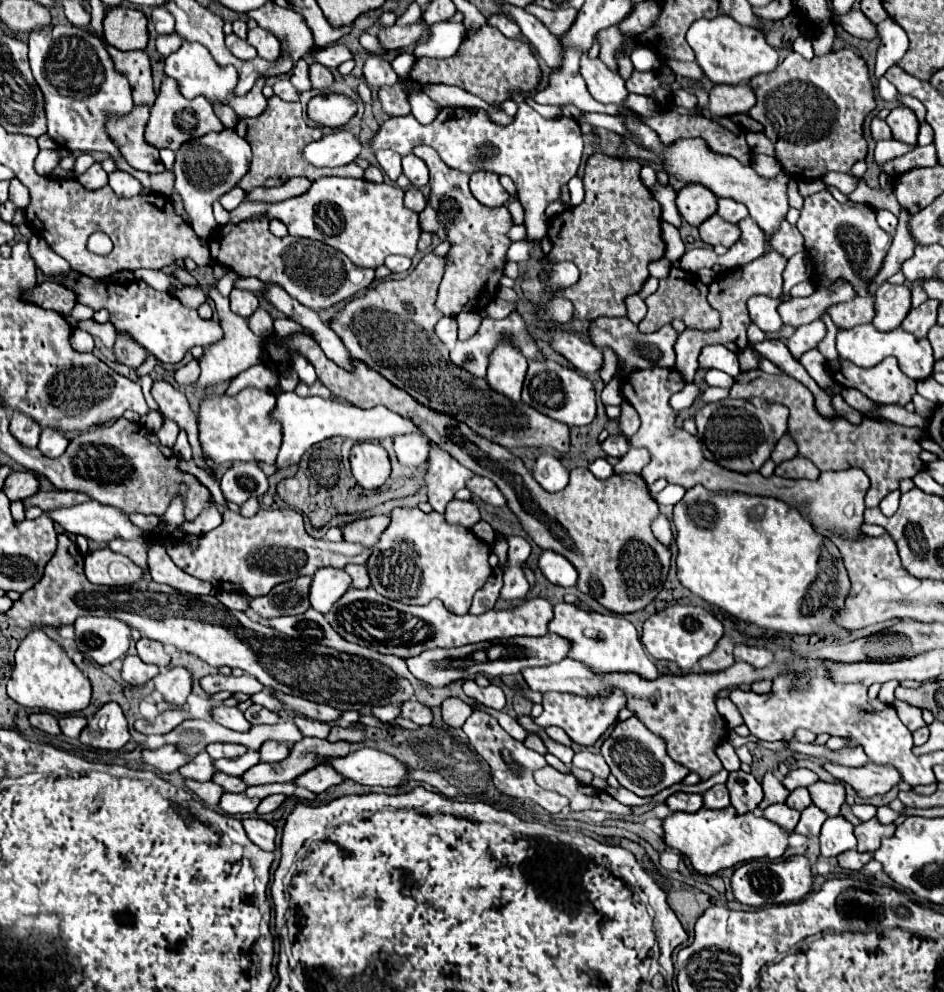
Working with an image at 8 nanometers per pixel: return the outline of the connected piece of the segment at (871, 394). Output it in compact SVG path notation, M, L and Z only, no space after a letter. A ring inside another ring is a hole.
M843 358L831 360L831 362L827 362L827 366L829 366L831 378L837 384L841 384L843 388L855 388L855 390L863 392L871 402L881 404L881 406L887 406L887 404L905 406L907 402L913 400L913 396L917 392L917 382L911 380L909 376L903 376L903 372L897 366L897 360L895 358L887 358L887 360L883 360L883 364L877 364L875 368L869 368L869 370L863 370L863 368L855 366L849 360L843 360Z

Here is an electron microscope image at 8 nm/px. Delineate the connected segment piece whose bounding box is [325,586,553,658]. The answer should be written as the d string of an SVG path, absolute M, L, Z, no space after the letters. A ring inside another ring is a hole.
M371 586L365 590L349 588L349 592L325 614L333 630L345 640L377 650L381 654L397 654L401 658L415 656L429 648L455 648L513 636L543 636L547 634L551 616L553 604L545 598L533 598L519 606L507 610L489 610L479 616L457 616L449 612L439 600L431 600L425 606L407 606L377 594Z

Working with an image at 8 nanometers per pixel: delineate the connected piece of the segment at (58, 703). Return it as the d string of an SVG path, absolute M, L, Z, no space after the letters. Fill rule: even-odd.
M33 630L21 640L15 652L15 666L7 682L7 694L25 708L43 708L67 714L89 706L91 682L55 640L51 640L43 630Z

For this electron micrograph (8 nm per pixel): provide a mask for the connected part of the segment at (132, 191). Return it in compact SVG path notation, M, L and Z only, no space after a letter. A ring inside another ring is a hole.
M115 170L115 172L109 174L109 186L111 186L113 192L115 192L117 196L121 196L121 198L139 196L139 192L141 192L141 188L143 188L137 178L133 178L133 176L127 174L127 172L119 172L119 170Z

